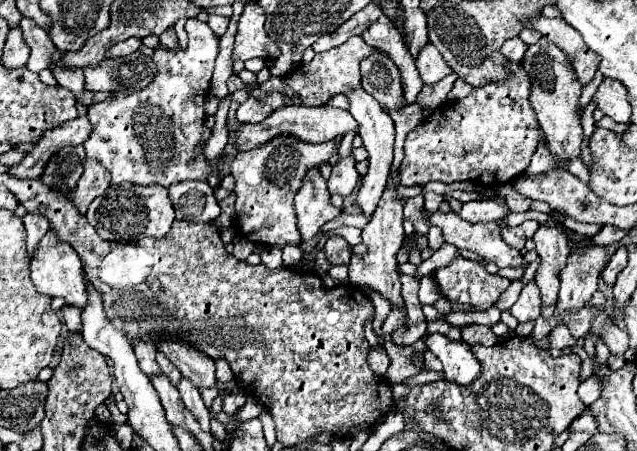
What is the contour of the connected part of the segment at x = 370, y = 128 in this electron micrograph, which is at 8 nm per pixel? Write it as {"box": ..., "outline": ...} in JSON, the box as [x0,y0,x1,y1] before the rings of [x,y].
{"box":[345,89,395,215],"outline":[[[355,89],[345,93],[347,99],[351,101],[349,113],[355,115],[355,121],[359,123],[359,137],[363,139],[363,147],[367,147],[369,151],[369,173],[363,177],[359,193],[355,197],[355,203],[361,207],[361,211],[365,215],[373,215],[377,203],[379,203],[379,195],[383,195],[383,187],[387,185],[387,177],[389,177],[389,167],[393,161],[393,141],[395,141],[395,127],[391,117],[381,109],[381,105],[363,89]]]}

